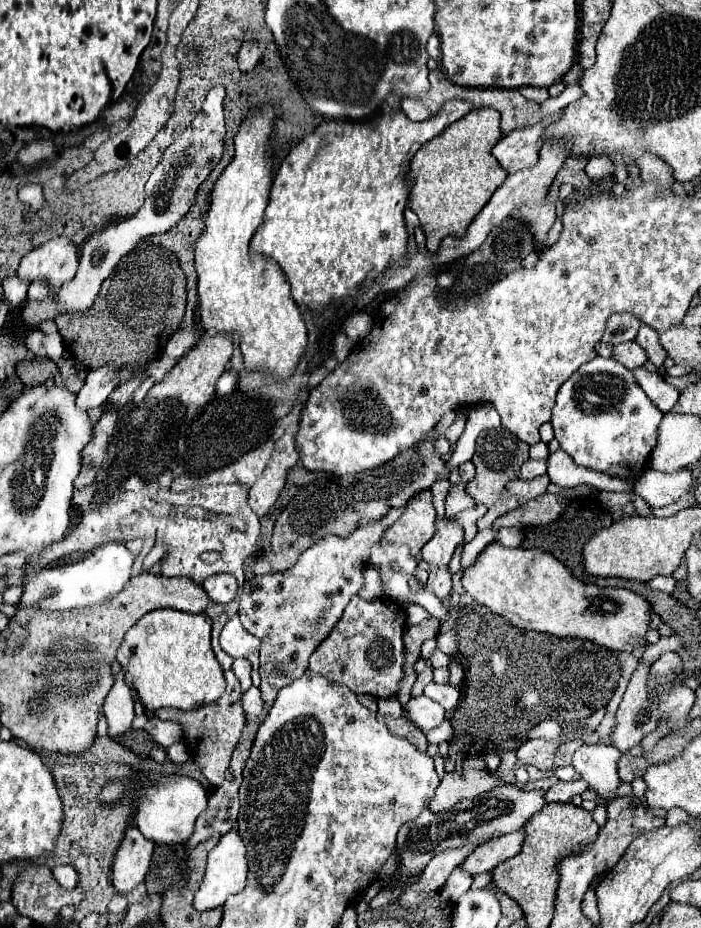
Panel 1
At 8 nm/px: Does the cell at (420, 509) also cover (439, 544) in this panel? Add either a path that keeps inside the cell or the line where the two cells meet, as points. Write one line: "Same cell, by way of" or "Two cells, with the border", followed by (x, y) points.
Two cells, with the border (419, 558), (423, 546), (433, 538), (436, 517)

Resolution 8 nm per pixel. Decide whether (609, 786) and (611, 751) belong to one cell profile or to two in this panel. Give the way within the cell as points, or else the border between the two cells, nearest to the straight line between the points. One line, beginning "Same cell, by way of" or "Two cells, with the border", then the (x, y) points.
Same cell, by way of (603, 770)

